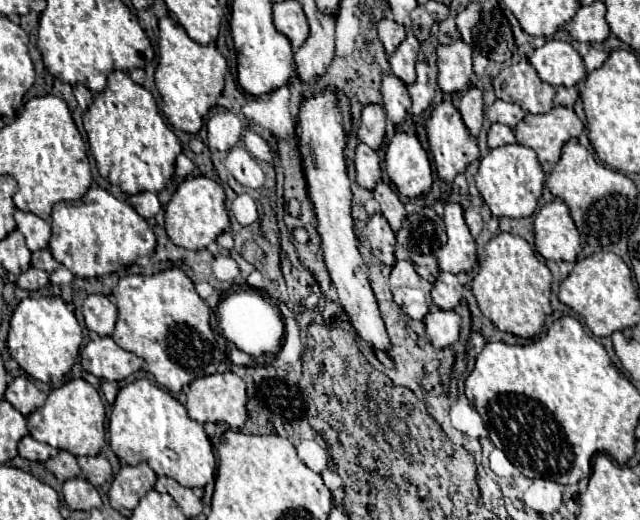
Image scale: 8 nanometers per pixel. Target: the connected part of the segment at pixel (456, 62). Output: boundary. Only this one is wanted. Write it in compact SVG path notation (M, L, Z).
M457 39L451 45L437 47L437 67L439 67L439 87L443 93L465 91L473 79L471 47Z

